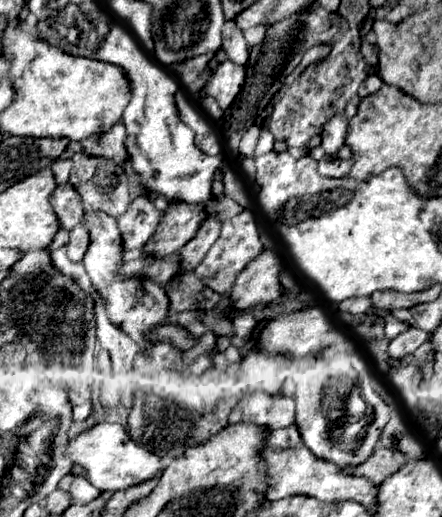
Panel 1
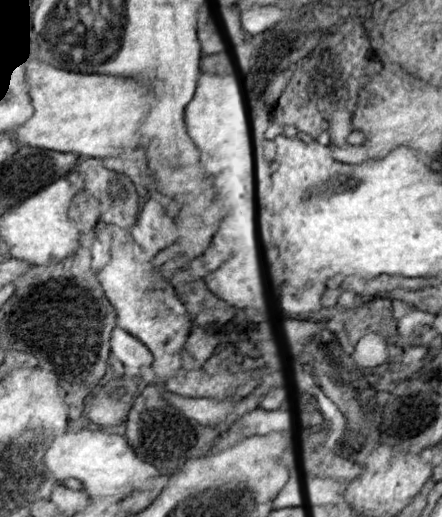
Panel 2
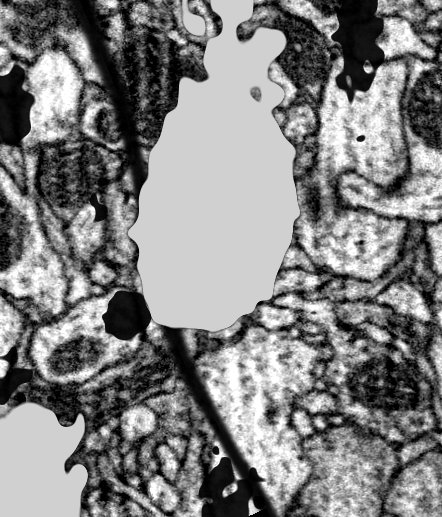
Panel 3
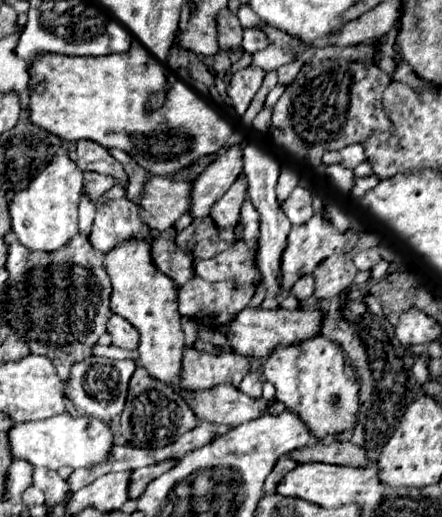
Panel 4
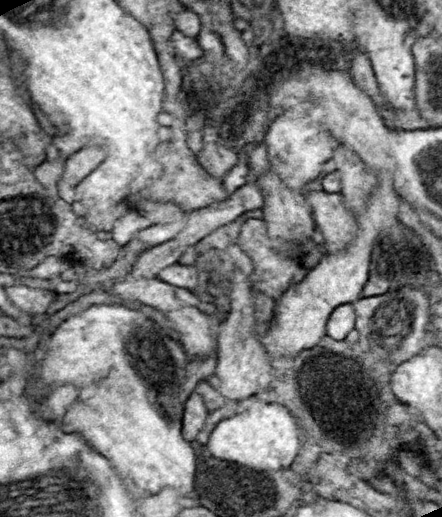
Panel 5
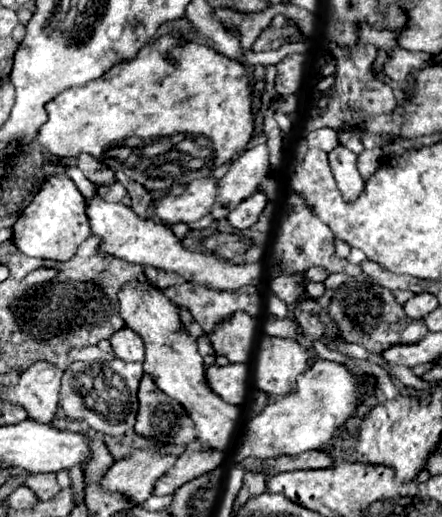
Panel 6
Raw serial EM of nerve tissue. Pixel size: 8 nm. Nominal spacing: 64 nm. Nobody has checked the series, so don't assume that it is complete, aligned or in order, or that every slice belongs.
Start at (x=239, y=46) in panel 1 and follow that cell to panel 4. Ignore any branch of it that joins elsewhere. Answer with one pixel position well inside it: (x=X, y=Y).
(x=230, y=29)

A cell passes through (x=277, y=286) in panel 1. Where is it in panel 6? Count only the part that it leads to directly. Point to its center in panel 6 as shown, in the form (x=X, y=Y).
(x=297, y=239)

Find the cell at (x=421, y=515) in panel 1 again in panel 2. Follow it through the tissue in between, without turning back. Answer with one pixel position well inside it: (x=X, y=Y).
(x=392, y=480)

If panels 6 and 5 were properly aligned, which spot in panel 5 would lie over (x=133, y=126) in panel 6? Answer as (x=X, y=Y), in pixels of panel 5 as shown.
(x=137, y=404)

